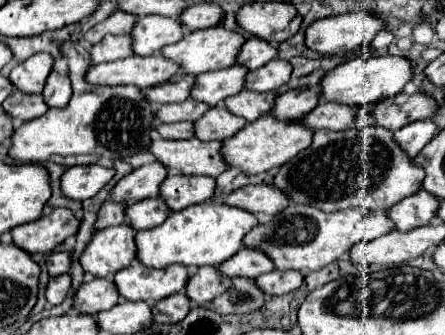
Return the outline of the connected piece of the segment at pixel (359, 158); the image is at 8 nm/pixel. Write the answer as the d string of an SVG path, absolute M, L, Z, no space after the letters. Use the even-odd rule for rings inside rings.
M385 128L367 130L319 130L313 134L309 148L291 158L273 178L273 186L289 196L291 202L315 206L323 212L337 212L347 208L381 210L387 212L405 196L421 188L423 170L415 168L401 148L395 144L391 132Z

